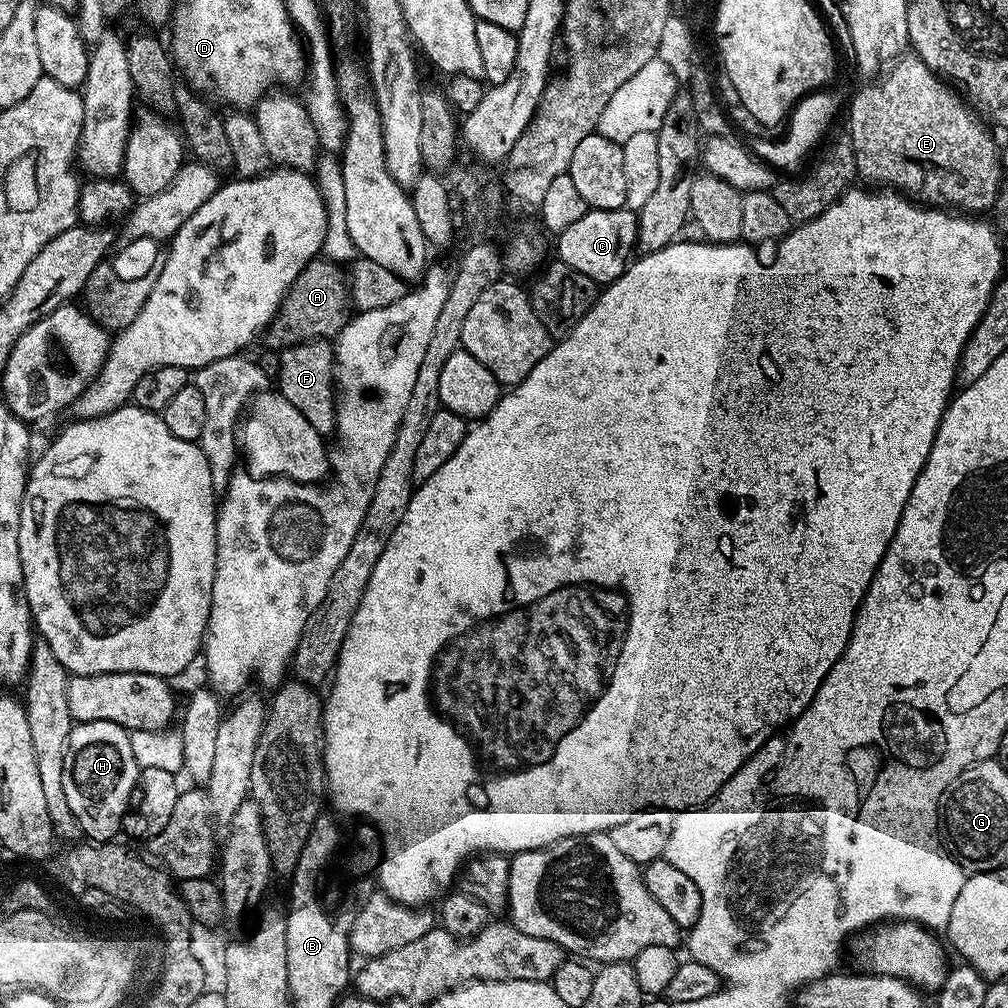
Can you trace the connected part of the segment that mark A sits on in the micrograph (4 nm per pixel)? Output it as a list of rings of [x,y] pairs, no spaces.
[[[317,258],[311,260],[294,278],[266,332],[269,342],[283,350],[307,340],[335,337],[349,319],[350,297],[341,265],[332,260]]]

